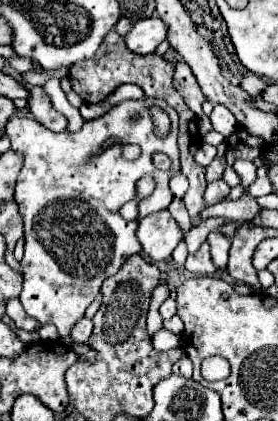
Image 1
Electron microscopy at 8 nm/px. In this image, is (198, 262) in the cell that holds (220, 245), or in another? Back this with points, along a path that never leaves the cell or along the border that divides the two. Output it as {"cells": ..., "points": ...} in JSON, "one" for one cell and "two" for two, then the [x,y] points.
{"cells":"two","points":[[206,242],[208,242],[210,245],[210,254],[212,256],[214,265],[218,270]]}

